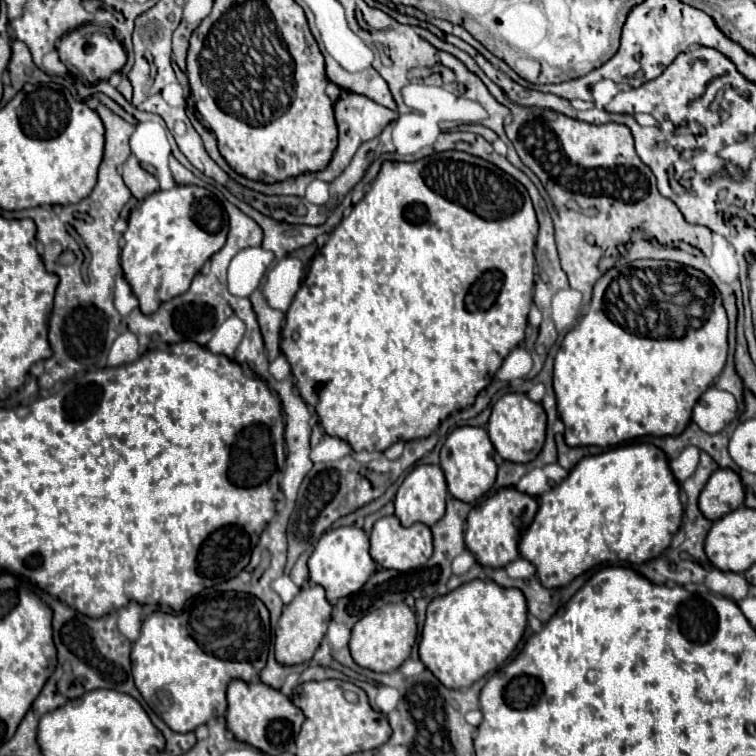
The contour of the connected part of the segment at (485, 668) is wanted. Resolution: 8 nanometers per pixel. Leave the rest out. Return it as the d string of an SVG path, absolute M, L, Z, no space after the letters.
M473 580L431 600L421 630L419 658L443 686L451 690L469 688L511 656L525 626L525 596L517 588L501 588L491 580Z

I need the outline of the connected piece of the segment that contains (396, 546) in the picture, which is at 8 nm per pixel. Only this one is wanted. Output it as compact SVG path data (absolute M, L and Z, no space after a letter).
M385 516L381 520L375 522L373 526L373 532L371 532L371 558L387 568L387 570L399 570L399 572L407 572L407 570L413 570L413 568L419 568L423 566L429 556L433 554L433 544L431 544L431 530L429 526L417 522L409 528L401 526L401 522L395 518L395 516Z

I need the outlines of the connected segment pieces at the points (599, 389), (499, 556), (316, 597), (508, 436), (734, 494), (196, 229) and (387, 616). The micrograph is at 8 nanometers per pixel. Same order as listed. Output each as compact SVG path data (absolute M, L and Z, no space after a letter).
M635 260L623 266L615 266L607 270L593 288L593 300L589 304L589 312L579 320L579 324L563 338L563 344L555 356L555 372L553 372L553 390L557 396L557 412L565 424L565 442L569 446L619 446L627 440L641 436L677 436L687 428L691 420L691 412L695 400L713 386L715 378L721 374L727 358L727 312L721 304L721 294L713 286L713 282L699 270L669 262L669 260Z
M503 488L495 496L479 502L467 516L465 528L465 544L475 554L481 566L503 568L509 562L519 558L517 540L521 530L525 530L537 512L537 500L529 494L517 492L515 488Z
M309 584L301 588L301 592L295 596L291 604L283 608L283 614L279 618L277 630L275 630L275 658L283 666L295 666L295 664L307 664L315 650L319 648L327 626L331 622L331 604L325 600L325 592L317 584Z
M511 392L511 394L501 396L491 408L487 432L497 454L503 460L525 464L525 462L535 460L535 456L541 452L543 442L545 442L545 426L547 426L547 416L545 416L543 406L539 402L531 402L525 394Z
M725 468L711 474L699 496L699 510L707 520L719 520L723 514L733 512L745 500L745 488L737 472Z
M175 186L171 190L157 190L133 208L129 216L129 226L123 234L125 246L121 248L121 268L131 292L139 300L139 310L143 314L153 314L163 302L181 296L191 286L191 280L203 264L223 248L229 230L229 220L223 204L209 190L199 186Z
M387 604L375 612L369 612L359 620L351 630L349 650L353 660L373 672L393 672L397 670L411 654L411 648L417 638L415 614L407 604Z

